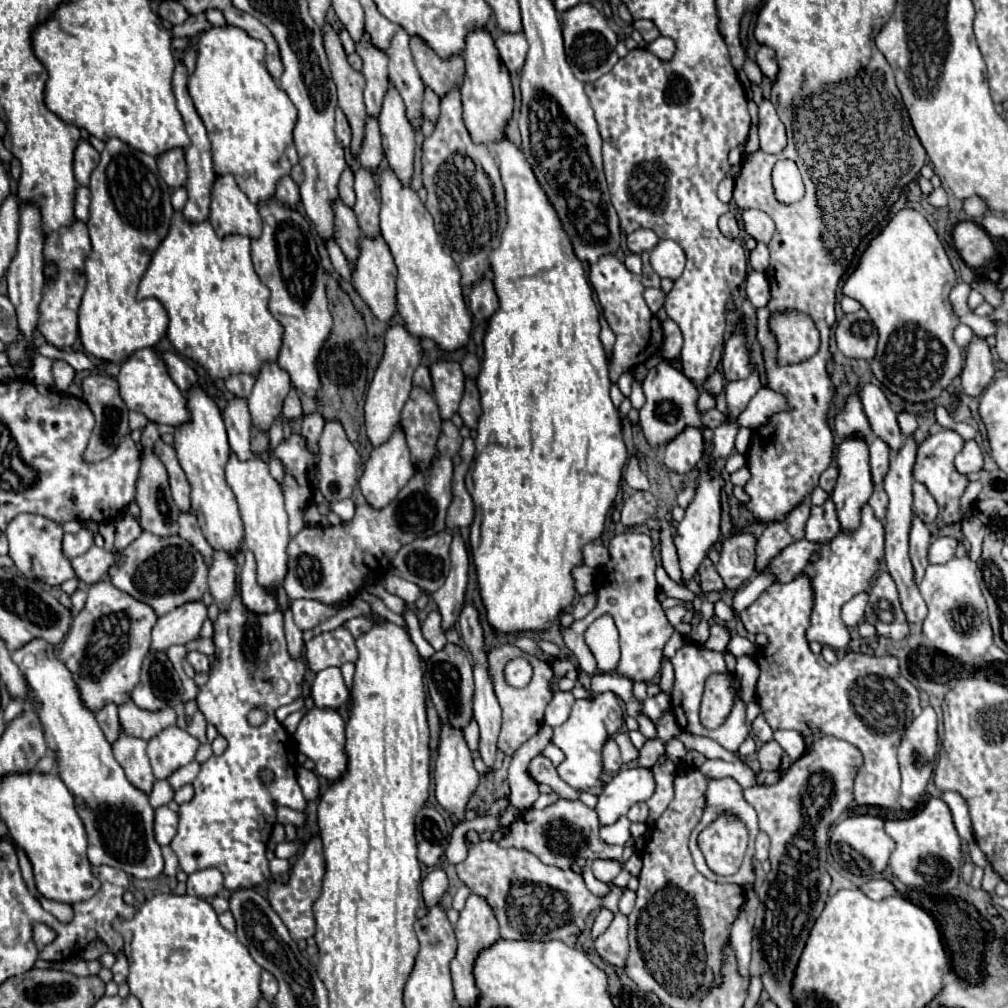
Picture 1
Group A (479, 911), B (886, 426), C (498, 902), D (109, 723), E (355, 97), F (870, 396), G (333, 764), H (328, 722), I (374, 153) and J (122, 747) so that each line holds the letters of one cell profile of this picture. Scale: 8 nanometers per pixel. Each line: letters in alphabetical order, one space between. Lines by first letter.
A
B F
C
D
E
G H
I
J

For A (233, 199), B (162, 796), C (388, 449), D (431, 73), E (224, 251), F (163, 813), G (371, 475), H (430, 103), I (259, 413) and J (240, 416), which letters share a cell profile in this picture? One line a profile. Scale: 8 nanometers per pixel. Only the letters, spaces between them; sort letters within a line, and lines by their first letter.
A
B
C G
D
E
F
H
I
J

